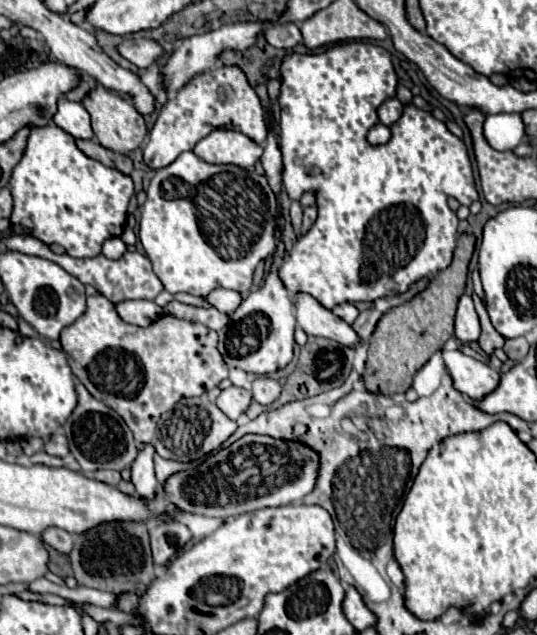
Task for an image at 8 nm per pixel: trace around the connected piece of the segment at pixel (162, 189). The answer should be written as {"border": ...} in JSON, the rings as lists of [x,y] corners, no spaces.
{"border":[[[184,152],[174,164],[160,168],[146,190],[146,202],[140,212],[140,242],[156,276],[170,294],[188,292],[204,298],[216,288],[248,292],[256,266],[276,250],[276,214],[278,200],[266,174],[234,164],[208,164],[194,152]]]}

